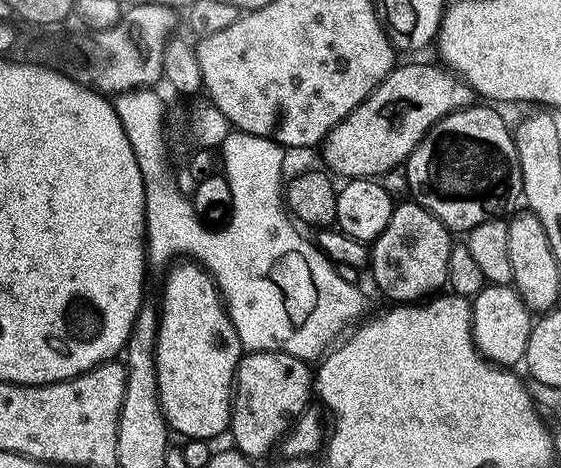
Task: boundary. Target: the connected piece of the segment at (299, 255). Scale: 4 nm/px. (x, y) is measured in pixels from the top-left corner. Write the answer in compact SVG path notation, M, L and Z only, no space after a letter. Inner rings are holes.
M155 88L130 90L114 95L113 98L121 128L125 128L129 144L133 144L133 156L137 156L143 187L147 193L145 249L148 263L152 267L166 267L176 260L187 259L202 266L214 278L215 285L219 288L227 315L231 317L231 323L239 337L239 345L244 351L280 350L282 354L304 360L315 357L318 359L348 327L364 317L363 294L356 283L341 280L341 276L337 276L336 263L332 262L318 245L311 243L310 246L299 235L300 227L289 217L285 209L285 198L281 193L285 182L284 147L274 138L253 136L237 129L232 129L231 133L225 136L221 147L222 173L227 183L233 187L233 205L231 216L226 223L212 228L197 217L190 197L186 193L182 194L178 184L171 179L171 166L167 163L167 130L163 127L163 98L157 91Z

